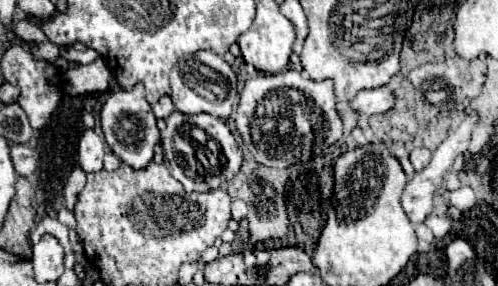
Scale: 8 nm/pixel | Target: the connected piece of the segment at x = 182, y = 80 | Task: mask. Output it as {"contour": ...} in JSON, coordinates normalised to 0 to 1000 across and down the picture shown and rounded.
{"contour":[[[392,182],[367,196],[343,245],[343,350],[351,378],[367,399],[416,392],[444,420],[456,420],[468,371],[480,357],[476,266],[464,231],[432,182]]]}

